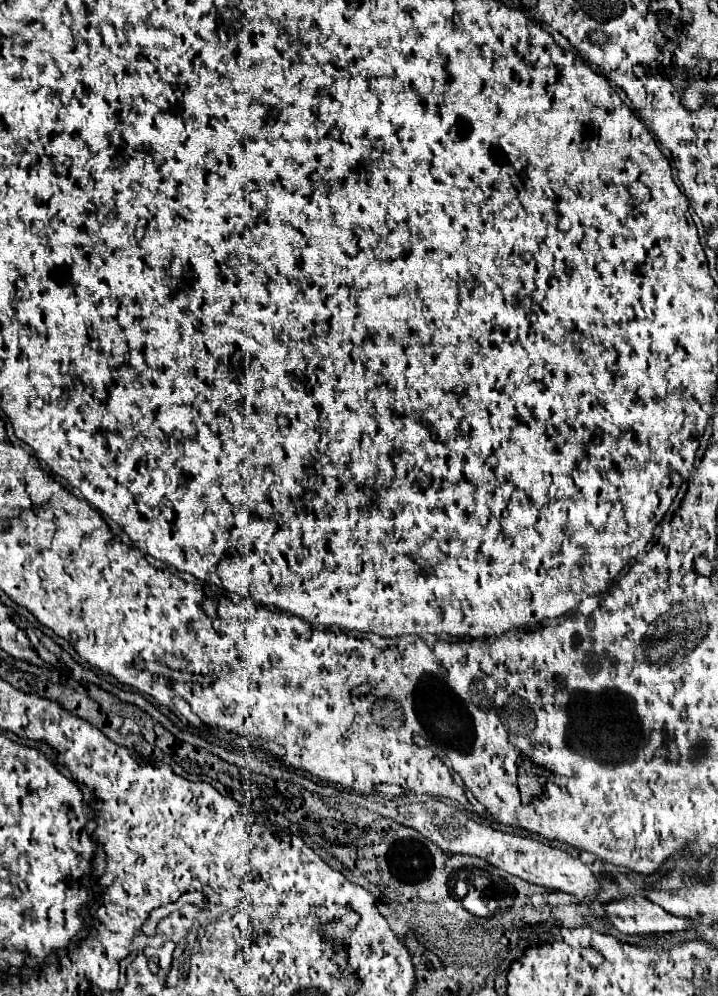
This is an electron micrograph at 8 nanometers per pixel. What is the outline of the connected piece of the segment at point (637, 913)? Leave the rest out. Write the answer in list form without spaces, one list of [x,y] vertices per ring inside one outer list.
[[[643,896],[611,902],[605,906],[605,910],[611,924],[629,936],[653,936],[693,930],[693,926],[685,918],[669,914]]]

